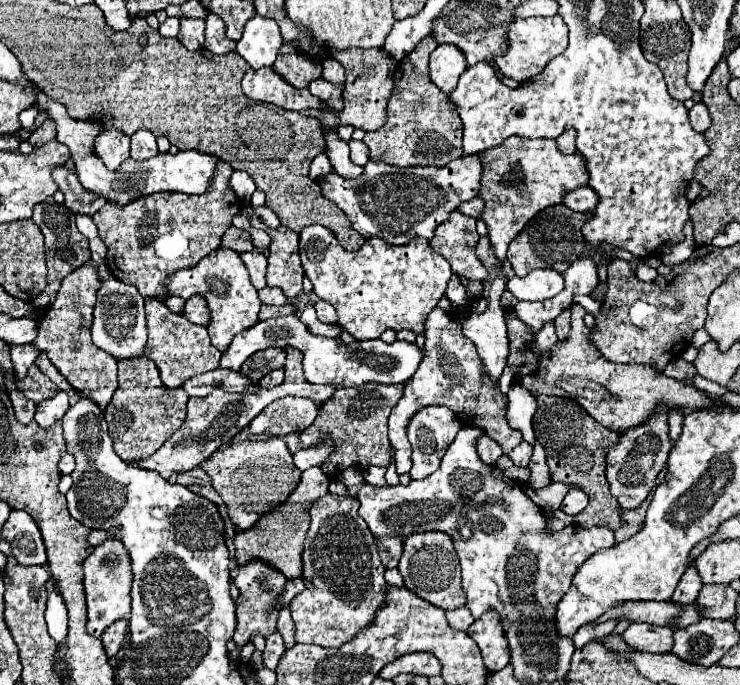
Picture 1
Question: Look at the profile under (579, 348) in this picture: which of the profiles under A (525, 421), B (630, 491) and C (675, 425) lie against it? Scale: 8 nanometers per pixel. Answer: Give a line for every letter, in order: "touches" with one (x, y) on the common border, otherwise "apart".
A: touches (526, 388)
B: touches (649, 418)
C: touches (676, 409)

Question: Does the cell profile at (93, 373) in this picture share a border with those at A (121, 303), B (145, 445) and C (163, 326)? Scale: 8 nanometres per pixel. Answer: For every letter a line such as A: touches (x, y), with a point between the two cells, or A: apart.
A: touches (91, 324)
B: touches (117, 384)
C: apart

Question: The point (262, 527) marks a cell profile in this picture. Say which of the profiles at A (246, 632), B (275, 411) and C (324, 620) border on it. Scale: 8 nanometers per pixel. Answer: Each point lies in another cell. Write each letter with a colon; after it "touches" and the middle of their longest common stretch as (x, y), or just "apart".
A: touches (269, 563)
B: apart
C: touches (307, 532)

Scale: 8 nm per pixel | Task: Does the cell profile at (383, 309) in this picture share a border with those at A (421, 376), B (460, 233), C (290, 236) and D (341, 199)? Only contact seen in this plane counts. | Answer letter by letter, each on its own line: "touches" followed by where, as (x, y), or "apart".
A: touches (425, 319)
B: touches (441, 255)
C: touches (299, 255)
D: touches (397, 244)

